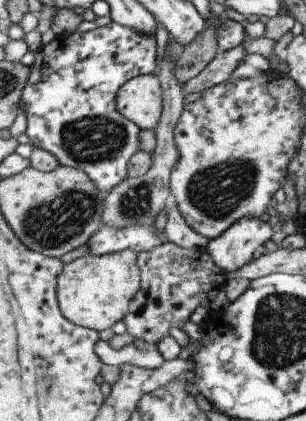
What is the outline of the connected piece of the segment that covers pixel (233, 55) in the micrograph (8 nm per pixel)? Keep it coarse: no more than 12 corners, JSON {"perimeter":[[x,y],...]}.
{"perimeter":[[242,45],[218,52],[187,83],[184,95],[212,89],[227,78],[246,51]]}

